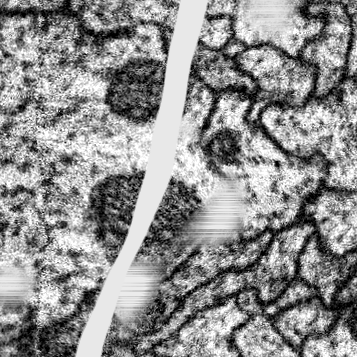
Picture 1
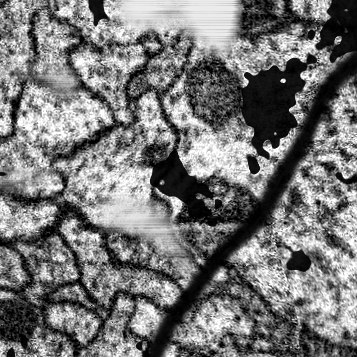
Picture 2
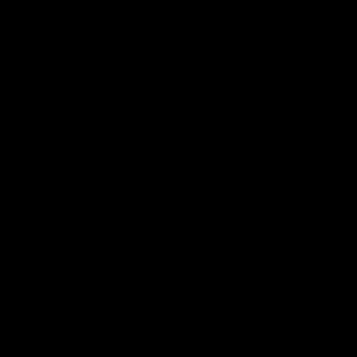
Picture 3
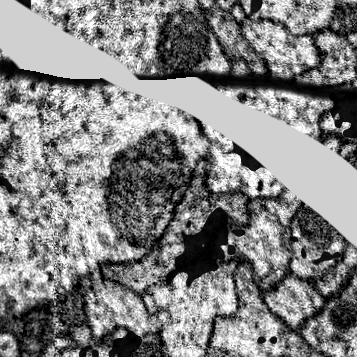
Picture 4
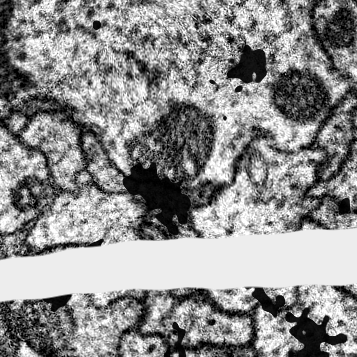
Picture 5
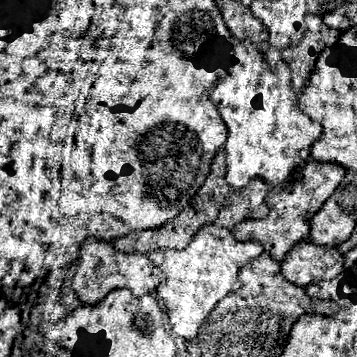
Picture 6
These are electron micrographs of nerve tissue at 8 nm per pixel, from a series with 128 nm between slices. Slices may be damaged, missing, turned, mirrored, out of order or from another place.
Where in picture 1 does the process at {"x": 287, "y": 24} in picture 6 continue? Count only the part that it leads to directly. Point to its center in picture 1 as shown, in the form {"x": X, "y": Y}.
{"x": 280, "y": 81}

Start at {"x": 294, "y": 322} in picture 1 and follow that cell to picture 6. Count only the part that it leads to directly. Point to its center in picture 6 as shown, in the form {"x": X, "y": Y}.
{"x": 306, "y": 263}

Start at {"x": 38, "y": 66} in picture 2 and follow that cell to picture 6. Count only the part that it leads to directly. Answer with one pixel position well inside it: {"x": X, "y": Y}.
{"x": 302, "y": 59}

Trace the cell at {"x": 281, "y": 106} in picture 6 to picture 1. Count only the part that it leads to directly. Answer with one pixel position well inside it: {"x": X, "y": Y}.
{"x": 269, "y": 186}

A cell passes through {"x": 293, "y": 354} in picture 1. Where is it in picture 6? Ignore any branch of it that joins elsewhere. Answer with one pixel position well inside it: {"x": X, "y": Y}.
{"x": 255, "y": 323}

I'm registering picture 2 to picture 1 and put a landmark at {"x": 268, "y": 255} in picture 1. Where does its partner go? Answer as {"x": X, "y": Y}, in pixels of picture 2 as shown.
{"x": 114, "y": 264}

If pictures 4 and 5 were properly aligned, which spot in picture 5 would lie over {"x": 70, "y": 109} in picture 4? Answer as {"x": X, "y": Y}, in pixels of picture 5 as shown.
{"x": 200, "y": 41}

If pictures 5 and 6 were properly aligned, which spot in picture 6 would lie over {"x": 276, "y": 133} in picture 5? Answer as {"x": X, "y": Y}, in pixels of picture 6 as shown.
{"x": 210, "y": 82}

